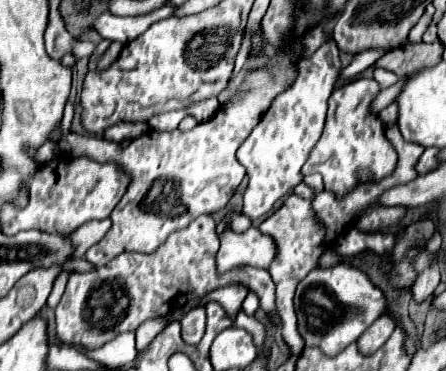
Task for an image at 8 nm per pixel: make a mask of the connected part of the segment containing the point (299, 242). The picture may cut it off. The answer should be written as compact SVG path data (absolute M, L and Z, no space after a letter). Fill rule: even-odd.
M291 193L285 203L273 213L269 215L259 229L267 235L271 235L275 239L275 243L279 245L279 255L275 257L275 263L271 263L269 273L277 285L277 303L279 303L279 313L283 319L283 339L291 349L291 355L299 355L303 351L303 339L297 333L297 317L293 311L293 295L295 289L299 285L299 281L317 267L317 261L321 257L321 253L325 251L325 247L321 247L323 235L319 235L319 227L315 227L315 219L311 219L311 203L301 199L299 195Z

